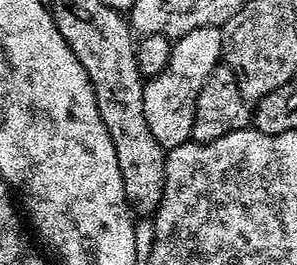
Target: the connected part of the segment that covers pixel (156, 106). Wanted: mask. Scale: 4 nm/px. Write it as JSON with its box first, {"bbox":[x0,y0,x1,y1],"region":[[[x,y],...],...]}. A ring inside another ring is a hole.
{"bbox":[142,26,222,150],"region":[[[218,26],[197,28],[188,34],[177,37],[172,45],[170,61],[167,62],[163,72],[158,76],[149,77],[142,85],[144,118],[148,118],[148,130],[152,130],[152,138],[156,138],[156,142],[160,142],[160,146],[167,150],[190,140],[196,114],[196,98],[200,94],[208,74],[212,74],[212,70],[222,60],[222,29]]]}

